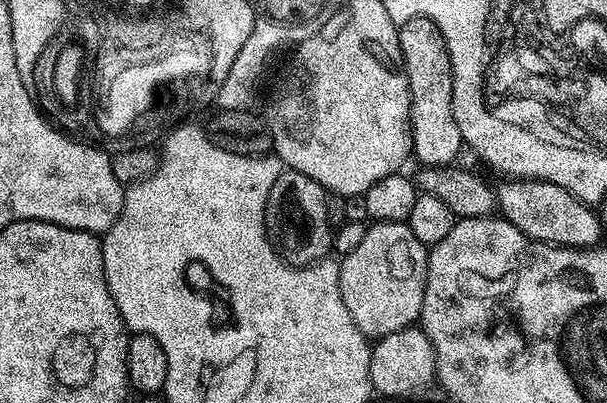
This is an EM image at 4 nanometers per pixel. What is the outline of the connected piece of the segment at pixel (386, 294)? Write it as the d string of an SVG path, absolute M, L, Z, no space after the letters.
M403 221L370 224L355 251L344 254L339 264L339 287L355 327L370 339L395 335L395 331L416 326L421 320L423 295L427 283L427 247L415 239Z

